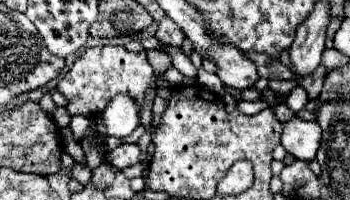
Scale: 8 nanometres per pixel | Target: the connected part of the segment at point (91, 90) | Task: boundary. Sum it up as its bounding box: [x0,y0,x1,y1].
[57,46,151,116]

